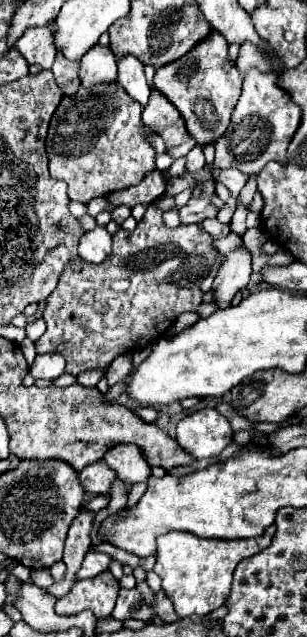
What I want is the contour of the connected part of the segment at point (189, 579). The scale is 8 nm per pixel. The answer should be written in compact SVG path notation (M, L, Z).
M271 524L261 536L249 540L217 540L217 538L199 538L189 532L167 532L157 540L157 562L155 574L161 576L161 590L173 602L179 618L203 618L209 612L223 606L231 590L233 570L239 560L249 558L271 544L275 526Z

